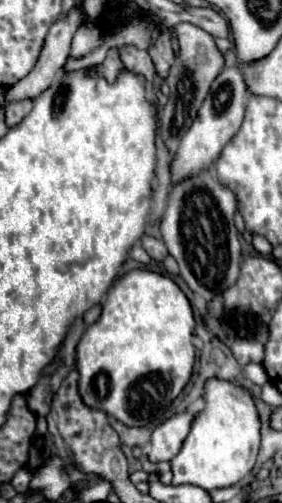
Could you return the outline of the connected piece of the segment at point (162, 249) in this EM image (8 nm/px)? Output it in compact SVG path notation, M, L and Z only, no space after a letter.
M142 236L142 246L144 246L144 250L154 258L154 260L164 260L166 258L166 254L168 254L168 250L166 250L166 244L162 242L162 240L158 240L158 238L154 238L154 236Z

